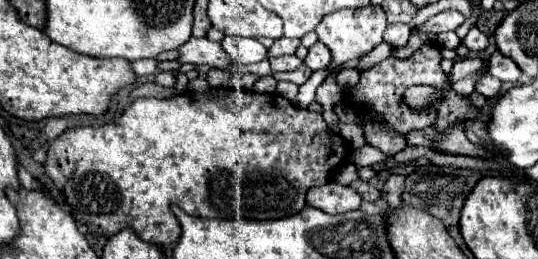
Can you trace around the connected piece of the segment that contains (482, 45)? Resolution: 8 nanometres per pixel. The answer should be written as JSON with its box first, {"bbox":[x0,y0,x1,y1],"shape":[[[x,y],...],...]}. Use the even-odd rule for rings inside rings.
{"bbox":[464,27,490,51],"shape":[[[472,27],[470,33],[468,33],[466,39],[464,39],[464,45],[466,45],[470,51],[484,51],[484,49],[488,49],[490,39],[488,39],[482,31],[478,31],[476,27]]]}

